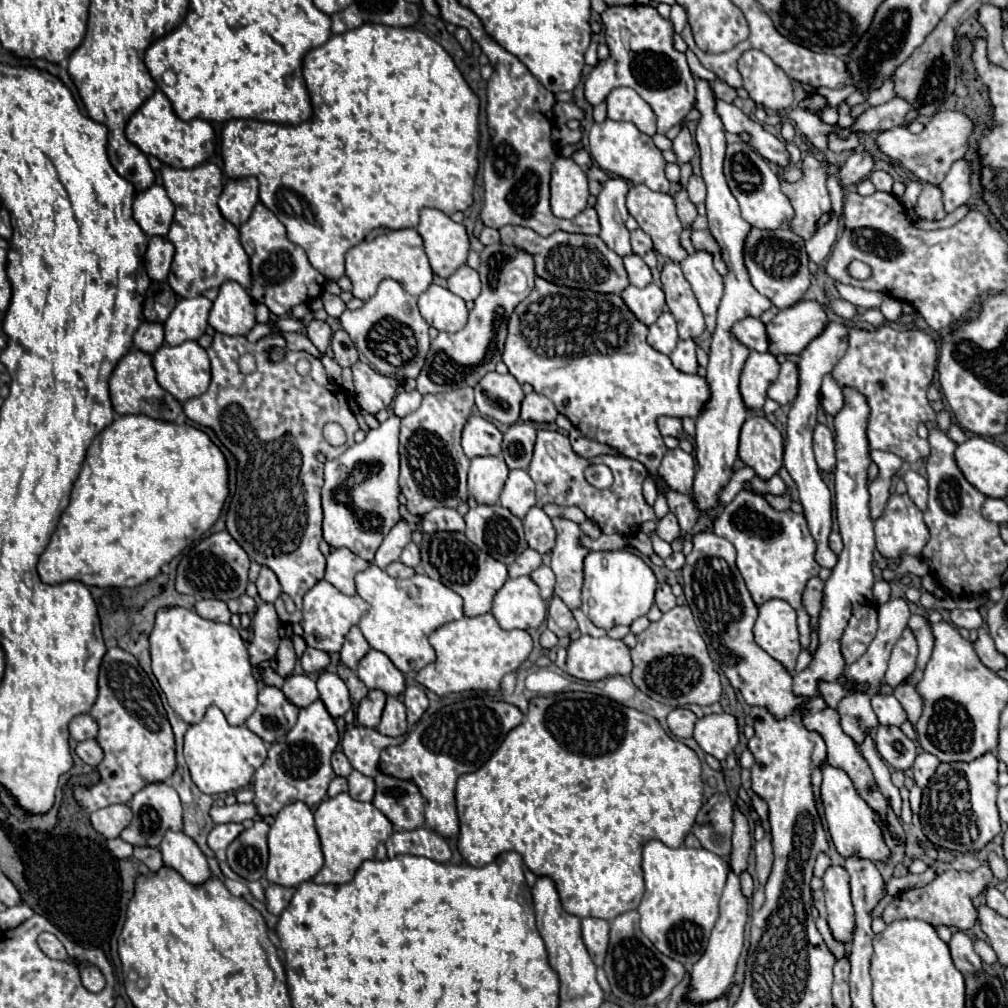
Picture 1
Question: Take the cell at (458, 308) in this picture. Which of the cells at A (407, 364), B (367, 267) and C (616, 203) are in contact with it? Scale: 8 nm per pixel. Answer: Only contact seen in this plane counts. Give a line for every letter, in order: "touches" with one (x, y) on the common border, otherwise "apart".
A: touches (421, 313)
B: touches (425, 290)
C: apart

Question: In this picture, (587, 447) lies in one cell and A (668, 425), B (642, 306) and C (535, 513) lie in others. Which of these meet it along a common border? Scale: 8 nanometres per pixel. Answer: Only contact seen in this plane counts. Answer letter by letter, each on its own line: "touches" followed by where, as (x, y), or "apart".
A: apart
B: apart
C: apart

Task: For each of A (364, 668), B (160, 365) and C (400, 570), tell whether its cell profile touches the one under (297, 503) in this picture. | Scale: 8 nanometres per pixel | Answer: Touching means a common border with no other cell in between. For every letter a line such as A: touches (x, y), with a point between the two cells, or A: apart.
A: apart
B: touches (210, 379)
C: apart

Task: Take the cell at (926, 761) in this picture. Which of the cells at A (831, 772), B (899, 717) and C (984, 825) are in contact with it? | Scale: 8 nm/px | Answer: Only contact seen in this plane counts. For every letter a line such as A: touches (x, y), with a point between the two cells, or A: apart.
A: apart
B: apart
C: touches (931, 775)

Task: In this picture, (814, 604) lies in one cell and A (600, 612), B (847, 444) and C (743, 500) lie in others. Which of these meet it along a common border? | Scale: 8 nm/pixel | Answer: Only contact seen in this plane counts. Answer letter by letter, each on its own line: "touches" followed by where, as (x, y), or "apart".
A: apart
B: touches (821, 607)
C: touches (801, 601)

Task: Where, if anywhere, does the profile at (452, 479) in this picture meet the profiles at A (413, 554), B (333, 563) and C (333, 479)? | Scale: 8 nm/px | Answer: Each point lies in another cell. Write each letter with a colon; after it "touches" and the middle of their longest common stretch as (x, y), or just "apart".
A: apart
B: apart
C: touches (398, 456)

